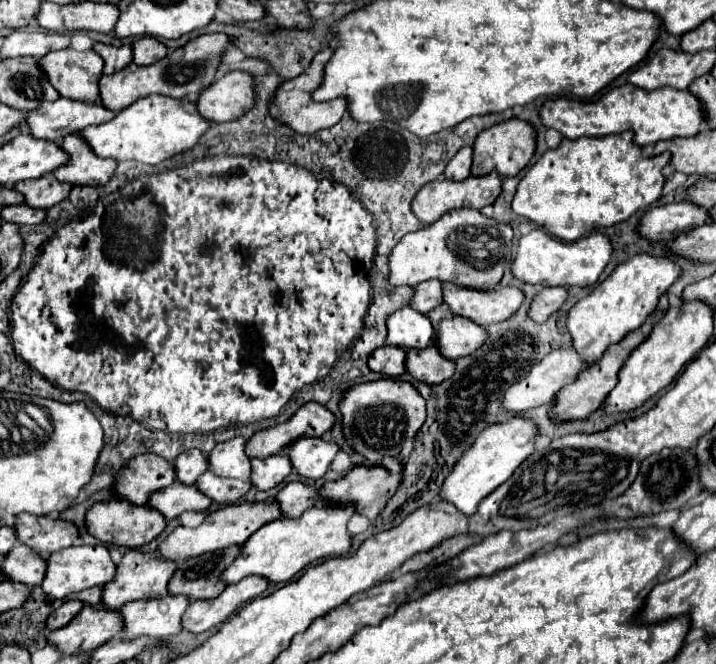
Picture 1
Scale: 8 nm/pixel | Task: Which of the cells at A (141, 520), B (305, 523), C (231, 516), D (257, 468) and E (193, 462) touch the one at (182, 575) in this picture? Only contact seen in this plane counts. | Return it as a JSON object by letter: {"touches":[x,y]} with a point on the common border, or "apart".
{"A":"apart","B":{"touches":[226,567]},"C":{"touches":[209,552]},"D":"apart","E":"apart"}

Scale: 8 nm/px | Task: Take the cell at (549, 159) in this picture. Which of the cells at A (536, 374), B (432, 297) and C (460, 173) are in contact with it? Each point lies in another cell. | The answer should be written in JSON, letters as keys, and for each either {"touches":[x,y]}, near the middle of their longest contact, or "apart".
{"A":"apart","B":"apart","C":"apart"}

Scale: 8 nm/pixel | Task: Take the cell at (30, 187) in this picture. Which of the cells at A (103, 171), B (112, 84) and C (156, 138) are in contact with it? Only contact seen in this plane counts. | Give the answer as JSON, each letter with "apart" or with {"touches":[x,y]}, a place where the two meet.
{"A":{"touches":[60,181]},"B":"apart","C":"apart"}

